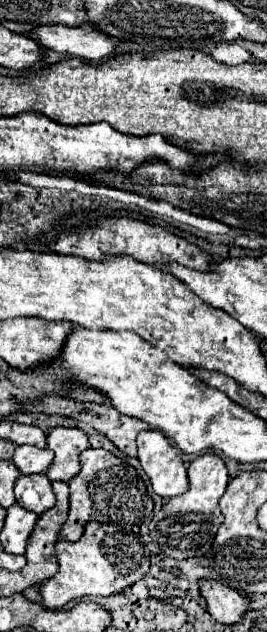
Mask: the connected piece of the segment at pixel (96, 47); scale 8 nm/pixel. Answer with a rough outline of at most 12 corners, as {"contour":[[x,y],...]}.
{"contour":[[41,25],[33,41],[81,59],[111,55],[105,33],[85,25]]}

